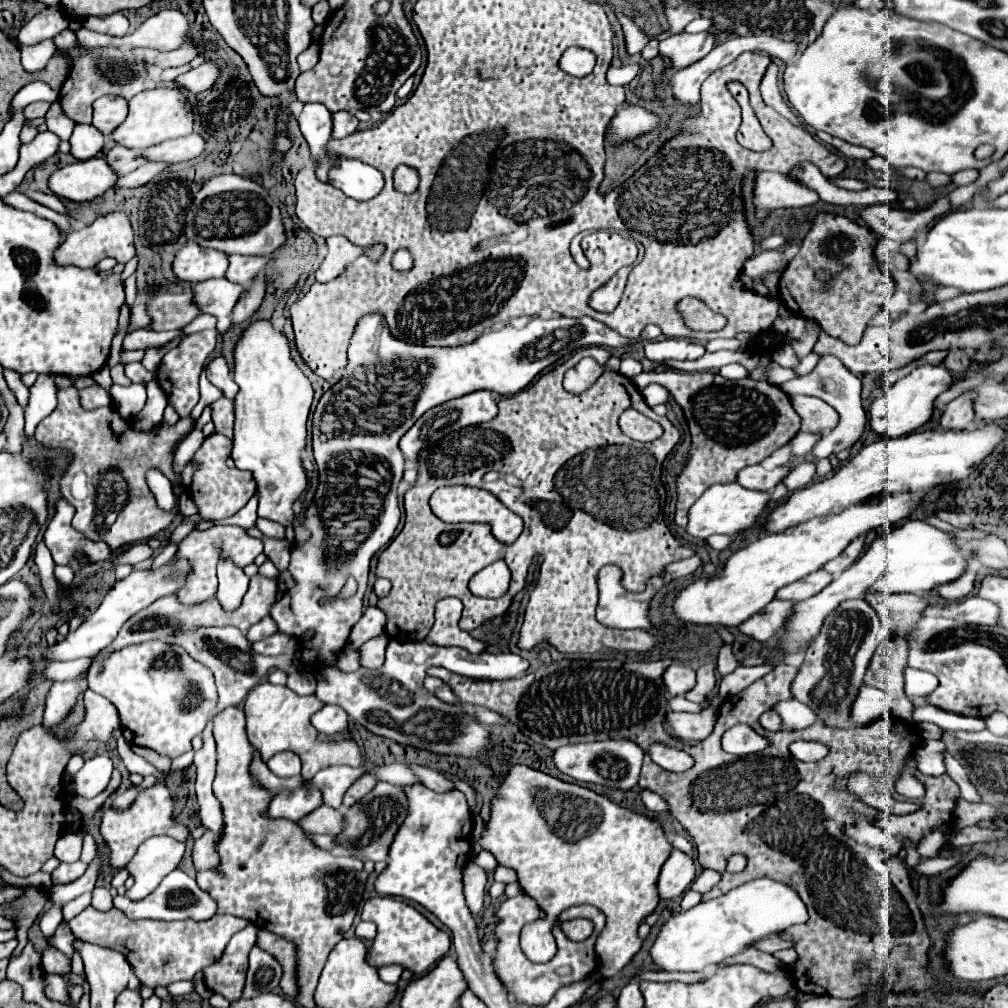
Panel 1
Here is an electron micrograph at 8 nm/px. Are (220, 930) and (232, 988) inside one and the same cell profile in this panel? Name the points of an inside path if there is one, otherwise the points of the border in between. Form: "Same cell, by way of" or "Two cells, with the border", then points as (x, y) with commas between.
Two cells, with the border (203, 973), (208, 966), (211, 966), (223, 957), (224, 950), (230, 943), (232, 936), (244, 930), (251, 923)

